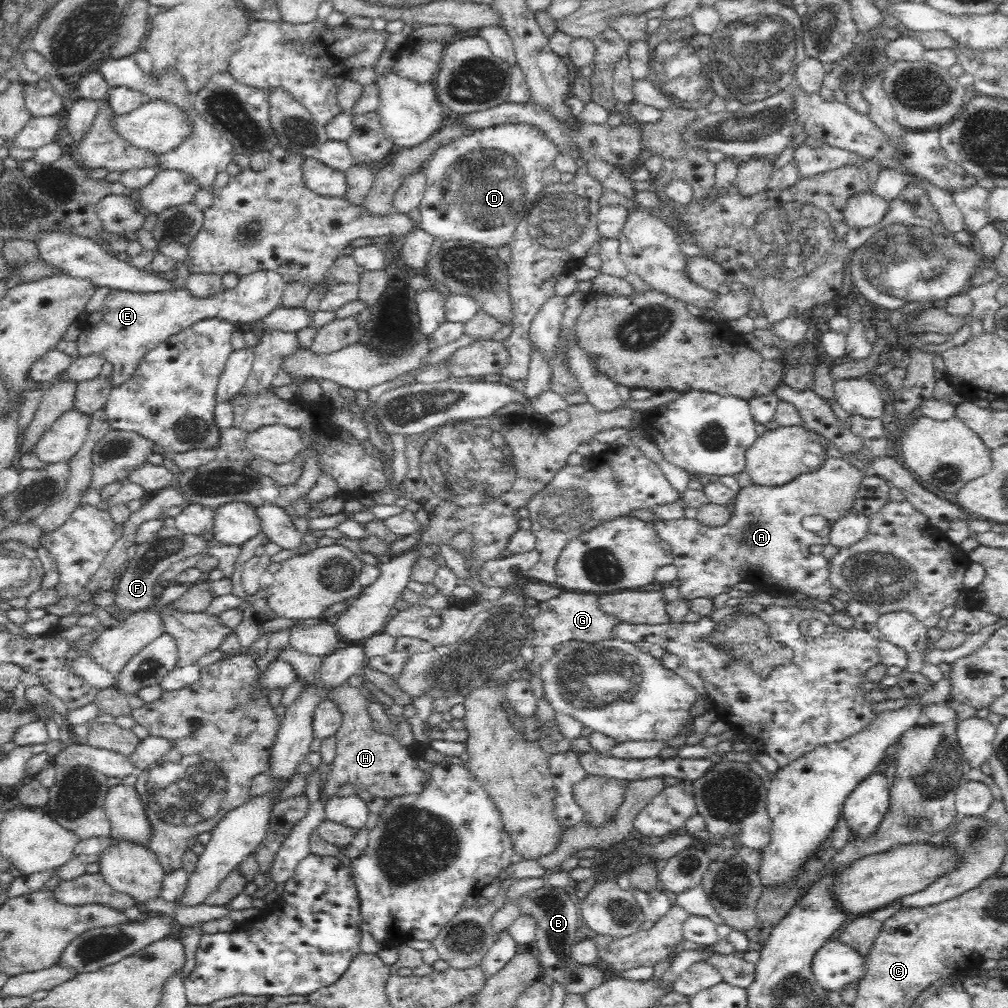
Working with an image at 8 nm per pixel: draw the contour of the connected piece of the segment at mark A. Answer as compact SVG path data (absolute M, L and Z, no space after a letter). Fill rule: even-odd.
M830 458L818 469L809 470L786 484L775 487L760 487L750 485L742 487L735 496L734 514L722 526L706 527L695 519L685 517L678 520L655 521L655 529L662 540L669 542L673 552L673 565L677 567L677 579L680 580L680 594L682 597L714 599L722 592L729 592L736 588L738 582L752 582L756 588L766 592L802 592L814 600L828 600L834 594L834 585L830 582L828 573L828 559L821 553L813 554L808 549L812 544L826 546L829 539L830 528L843 516L852 513L853 493L859 488L866 472L853 465L850 460ZM821 514L827 520L825 529L819 532L806 531L801 528L800 521L804 516Z

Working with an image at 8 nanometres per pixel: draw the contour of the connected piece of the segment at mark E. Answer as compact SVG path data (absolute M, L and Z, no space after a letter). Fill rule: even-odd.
M258 271L241 276L235 288L225 289L221 294L202 300L191 298L186 288L158 294L112 289L102 306L86 318L86 324L77 336L78 354L101 354L112 364L112 386L119 387L130 380L144 355L170 336L211 317L219 317L232 324L254 323L281 307L286 285L276 272Z

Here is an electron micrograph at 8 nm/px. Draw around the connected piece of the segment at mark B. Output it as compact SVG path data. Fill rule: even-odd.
M546 885L521 896L516 900L516 903L520 905L522 915L531 916L537 923L538 930L535 934L535 941L539 950L539 963L544 975L552 976L552 979L562 986L564 991L582 996L590 992L590 989L594 990L608 980L606 979L606 970L602 966L597 963L586 966L571 957L572 945L580 938L580 907L573 890Z

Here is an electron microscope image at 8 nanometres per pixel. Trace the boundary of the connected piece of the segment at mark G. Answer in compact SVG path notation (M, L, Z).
M564 592L550 600L539 602L539 614L533 618L533 643L532 646L550 646L557 648L566 642L580 641L587 644L602 640L616 640L614 627L622 623L619 618L606 614L599 605L599 594L576 594Z

